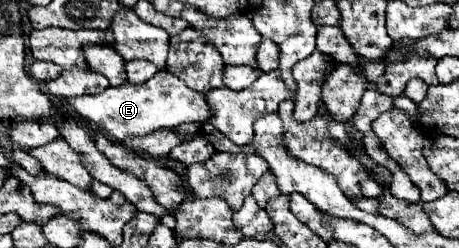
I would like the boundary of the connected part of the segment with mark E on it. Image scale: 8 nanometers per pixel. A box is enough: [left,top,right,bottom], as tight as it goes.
[68,71,214,141]

